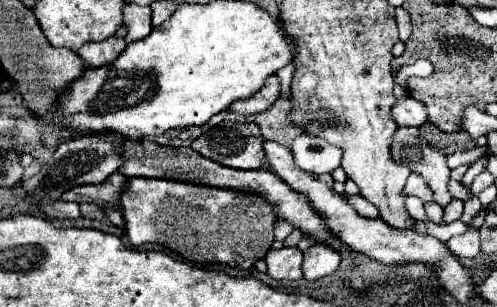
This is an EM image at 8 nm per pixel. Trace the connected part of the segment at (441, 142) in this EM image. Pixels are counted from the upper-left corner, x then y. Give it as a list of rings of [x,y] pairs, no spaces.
[[[425,122],[425,126],[421,128],[421,134],[425,134],[425,138],[427,138],[427,142],[429,142],[431,146],[435,146],[435,148],[447,152],[447,154],[475,148],[475,140],[471,140],[465,132],[447,134],[447,132],[437,130],[437,126],[433,126],[431,122]]]

